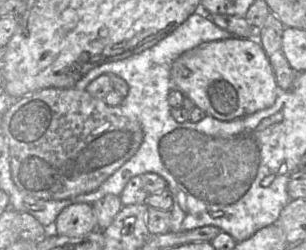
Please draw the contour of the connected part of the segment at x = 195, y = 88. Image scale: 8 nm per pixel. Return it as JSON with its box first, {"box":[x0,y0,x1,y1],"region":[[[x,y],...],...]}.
{"box":[170,37,279,121],"region":[[[232,37],[203,43],[181,54],[170,70],[171,90],[177,89],[207,115],[233,121],[271,107],[279,94],[273,68],[256,38]]]}

